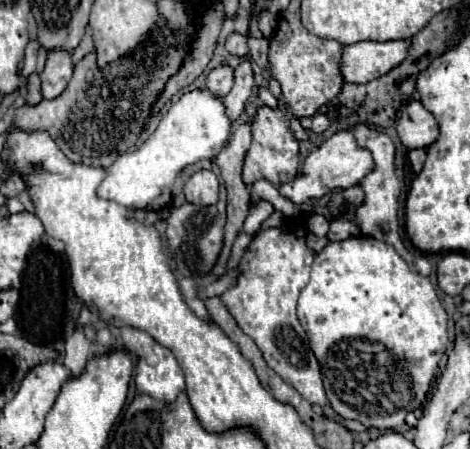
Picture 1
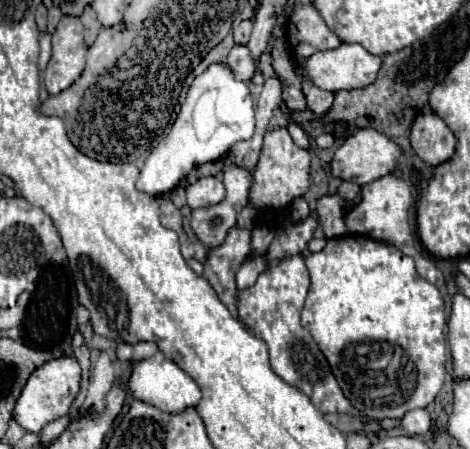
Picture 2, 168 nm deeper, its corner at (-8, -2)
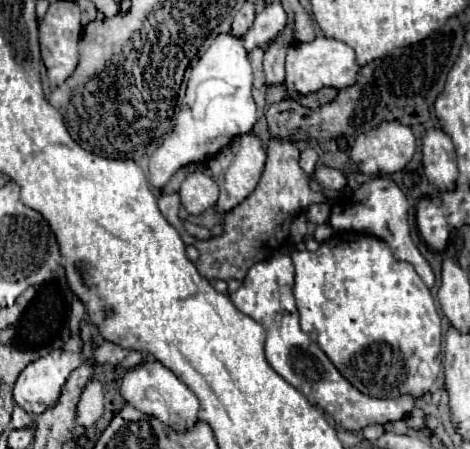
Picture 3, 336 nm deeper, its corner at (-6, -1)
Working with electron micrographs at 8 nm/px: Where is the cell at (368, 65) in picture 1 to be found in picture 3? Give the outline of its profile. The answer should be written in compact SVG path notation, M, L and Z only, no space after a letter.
M317 37L311 43L295 43L289 47L287 51L287 77L285 77L285 85L287 89L295 89L303 95L311 93L311 91L319 91L323 87L333 87L333 89L345 89L351 83L355 83L361 65L355 59L355 51L337 41L337 39L329 39L329 37Z

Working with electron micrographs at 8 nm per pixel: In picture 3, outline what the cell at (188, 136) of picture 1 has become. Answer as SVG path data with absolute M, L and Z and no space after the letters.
M219 35L191 71L175 129L165 135L163 143L149 159L149 185L153 189L165 187L167 181L191 161L205 163L227 147L231 139L251 131L257 121L257 107L251 97L251 81L251 63L241 39L233 35Z

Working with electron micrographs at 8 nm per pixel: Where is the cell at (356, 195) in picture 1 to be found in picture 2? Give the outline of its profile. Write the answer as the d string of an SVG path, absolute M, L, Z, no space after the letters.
M343 180L341 186L337 188L337 194L339 194L341 198L345 198L345 200L355 200L357 194L359 194L359 190L361 190L361 188L359 188L355 182L347 182L347 180Z

